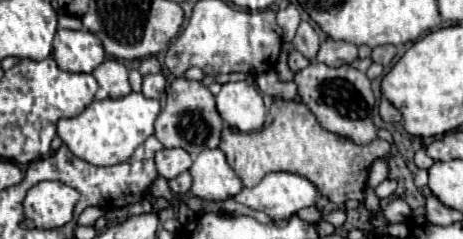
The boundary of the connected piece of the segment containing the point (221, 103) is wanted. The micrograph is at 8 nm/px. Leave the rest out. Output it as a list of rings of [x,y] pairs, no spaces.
[[[245,81],[225,83],[217,95],[217,111],[229,127],[257,131],[265,121],[265,105],[259,89]]]

